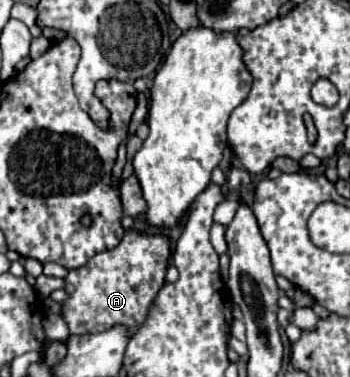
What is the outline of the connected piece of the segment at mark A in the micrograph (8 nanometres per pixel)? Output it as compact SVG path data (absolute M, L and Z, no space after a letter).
M128 230L116 248L98 252L84 266L72 268L64 278L68 298L60 302L70 334L98 334L120 324L126 326L128 338L132 338L144 324L160 288L166 284L170 254L170 238Z

